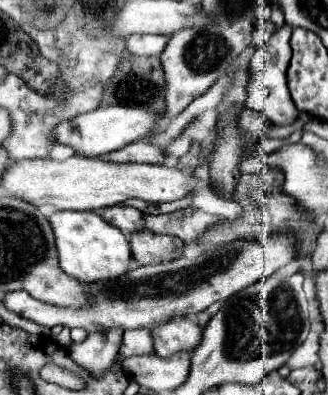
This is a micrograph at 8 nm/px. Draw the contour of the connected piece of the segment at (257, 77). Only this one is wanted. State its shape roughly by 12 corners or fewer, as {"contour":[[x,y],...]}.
{"contour":[[293,28],[257,46],[245,106],[277,126],[301,116],[285,72]]}

